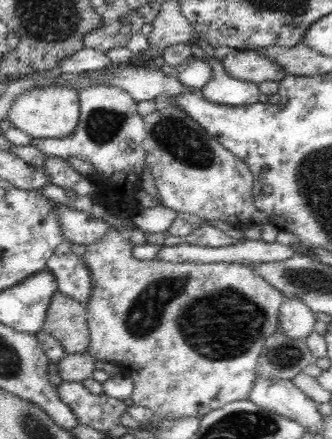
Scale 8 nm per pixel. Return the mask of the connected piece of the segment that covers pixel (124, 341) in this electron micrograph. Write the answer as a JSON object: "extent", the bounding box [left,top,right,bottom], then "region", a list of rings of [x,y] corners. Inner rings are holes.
{"extent":[82,230,285,418],"region":[[[108,230],[108,234],[100,238],[100,242],[88,244],[82,261],[92,273],[92,294],[86,305],[85,314],[91,340],[88,352],[95,359],[116,362],[120,368],[124,368],[124,372],[130,376],[134,385],[132,404],[149,408],[158,418],[194,418],[194,416],[203,417],[211,410],[218,410],[229,402],[248,399],[254,380],[258,378],[256,366],[266,337],[277,331],[279,309],[285,300],[281,290],[274,288],[254,269],[250,269],[250,266],[243,263],[164,262],[156,258],[138,260],[134,255],[131,242],[115,230]]]}

